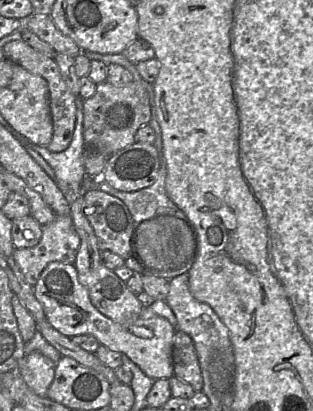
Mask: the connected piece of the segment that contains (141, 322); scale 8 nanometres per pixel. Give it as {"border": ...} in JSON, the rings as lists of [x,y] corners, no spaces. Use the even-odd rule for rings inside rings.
{"border":[[[51,262],[41,272],[39,279],[33,287],[37,300],[42,304],[45,316],[49,323],[62,334],[73,337],[76,335],[92,335],[100,344],[127,355],[148,377],[152,379],[169,379],[173,375],[172,348],[176,328],[164,317],[150,318],[136,317],[124,323],[118,323],[100,313],[92,304],[88,290],[79,279],[73,264]]]}

